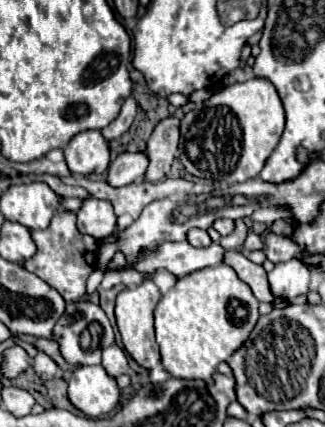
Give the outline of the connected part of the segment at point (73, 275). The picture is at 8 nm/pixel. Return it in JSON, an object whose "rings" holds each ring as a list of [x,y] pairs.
{"rings":[[[57,210],[51,224],[45,230],[33,230],[33,242],[37,246],[37,254],[27,258],[21,266],[41,280],[45,280],[51,288],[55,288],[67,302],[81,300],[85,296],[85,282],[89,274],[95,270],[95,260],[99,252],[99,242],[93,236],[81,234],[77,230],[77,214],[67,210]]]}

